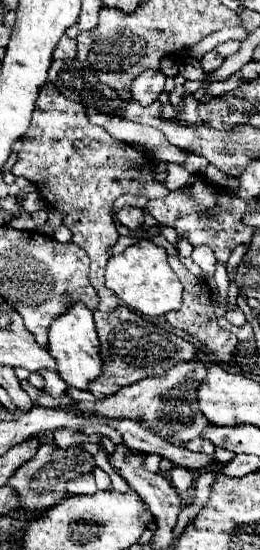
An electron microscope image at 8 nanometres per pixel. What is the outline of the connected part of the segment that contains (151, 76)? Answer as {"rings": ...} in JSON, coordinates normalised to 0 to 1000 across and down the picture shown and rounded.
{"rings":[[[558,127],[542,138],[512,145],[504,178],[519,185],[542,185],[550,193],[573,193],[635,164],[635,142],[642,138],[612,127]]]}

